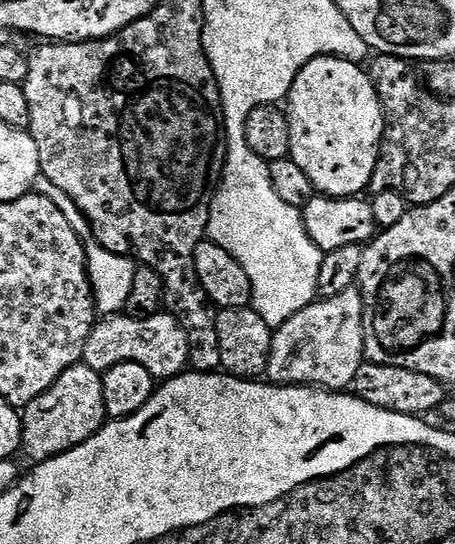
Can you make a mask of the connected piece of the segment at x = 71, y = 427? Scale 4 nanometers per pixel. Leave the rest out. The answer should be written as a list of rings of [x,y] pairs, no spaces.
[[[86,364],[71,365],[65,373],[38,399],[34,399],[22,409],[22,449],[33,457],[33,462],[49,461],[62,455],[90,439],[109,420],[108,407],[104,398],[104,378],[97,370]]]

